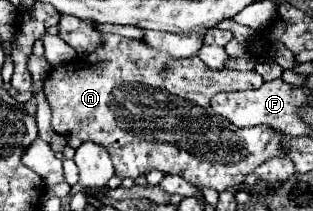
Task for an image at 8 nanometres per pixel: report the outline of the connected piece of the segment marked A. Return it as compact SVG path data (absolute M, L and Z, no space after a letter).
M102 33L102 45L94 53L54 67L48 73L44 81L44 95L52 109L54 131L102 145L112 157L116 177L136 179L138 175L146 175L157 169L162 173L180 175L200 189L212 187L216 191L226 191L232 185L242 185L246 175L266 159L282 155L280 139L274 131L270 131L270 127L234 127L228 119L220 119L220 115L212 111L212 95L234 89L236 77L240 77L238 71L210 71L198 57L172 59L142 41Z

